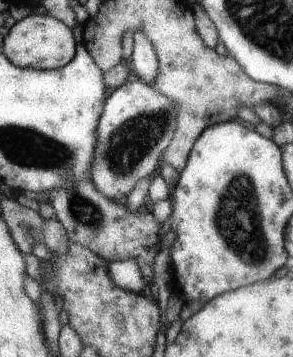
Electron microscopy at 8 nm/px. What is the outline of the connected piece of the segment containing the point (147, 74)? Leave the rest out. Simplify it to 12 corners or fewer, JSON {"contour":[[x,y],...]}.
{"contour":[[134,33],[130,68],[154,85],[158,57],[153,42]]}

